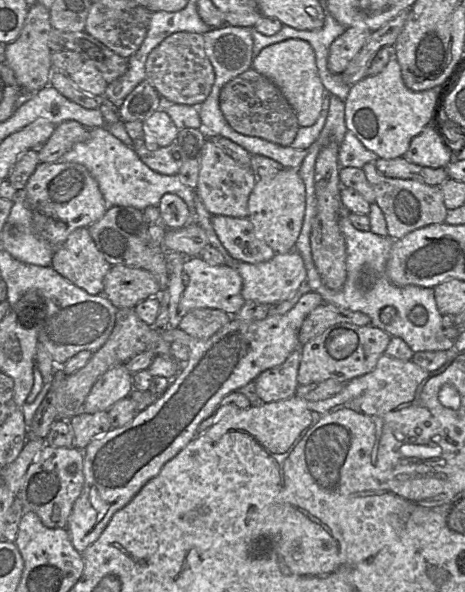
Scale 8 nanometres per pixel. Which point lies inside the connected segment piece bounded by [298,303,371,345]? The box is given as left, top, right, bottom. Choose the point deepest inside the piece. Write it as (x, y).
(325, 315)

